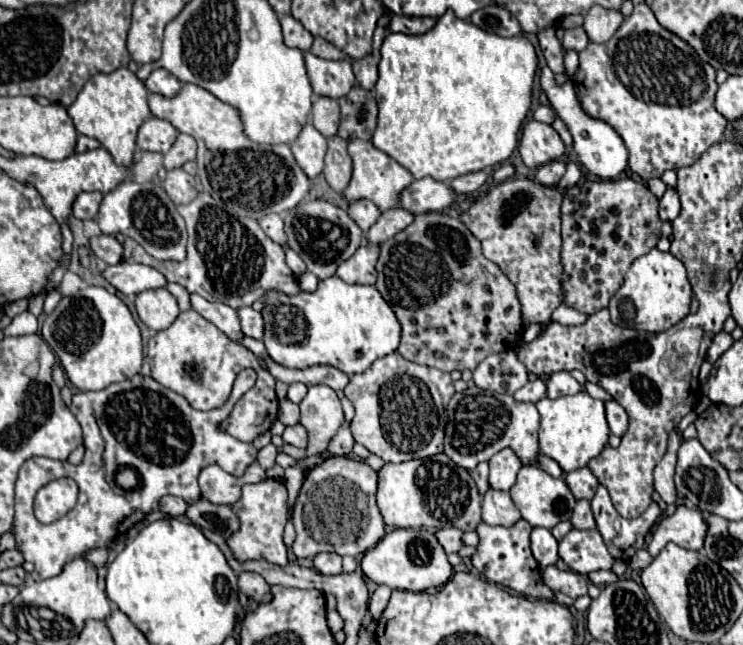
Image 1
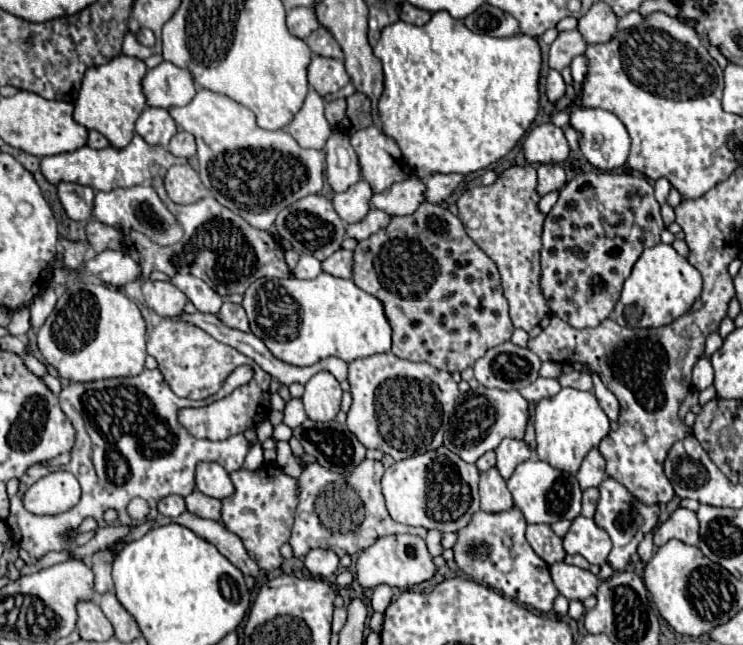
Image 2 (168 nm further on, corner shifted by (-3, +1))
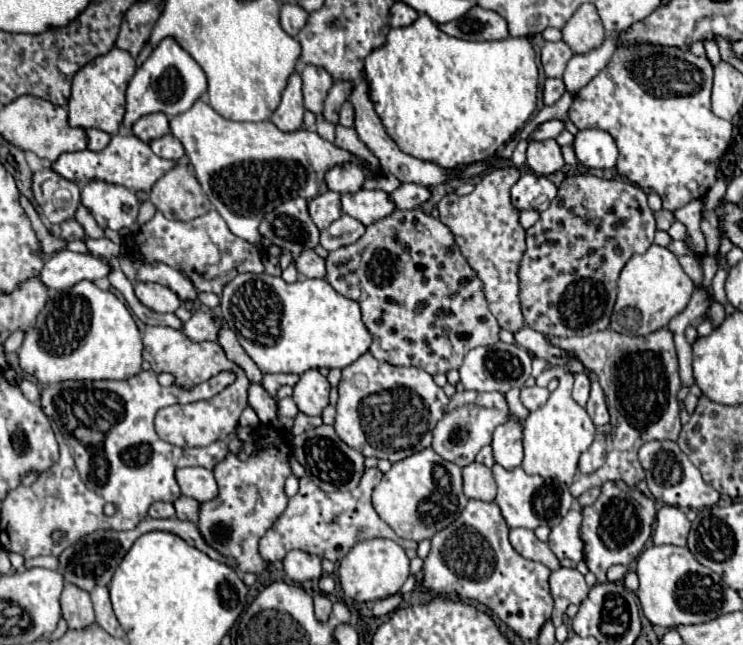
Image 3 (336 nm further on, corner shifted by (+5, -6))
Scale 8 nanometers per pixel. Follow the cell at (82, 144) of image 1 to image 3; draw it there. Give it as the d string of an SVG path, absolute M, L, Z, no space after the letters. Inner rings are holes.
M87 129L87 149L91 151L101 151L103 147L107 147L111 135L99 129Z

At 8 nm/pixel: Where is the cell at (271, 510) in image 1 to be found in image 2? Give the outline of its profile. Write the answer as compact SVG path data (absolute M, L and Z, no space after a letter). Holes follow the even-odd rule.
M263 464L255 472L247 468L231 472L231 482L235 486L235 492L229 498L221 500L223 526L243 540L249 556L257 562L261 570L279 568L283 564L279 548L289 540L295 508L299 502L297 480L287 476L277 464Z

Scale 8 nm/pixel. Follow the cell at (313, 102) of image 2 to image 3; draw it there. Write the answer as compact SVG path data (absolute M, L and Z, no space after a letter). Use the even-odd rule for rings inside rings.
M293 73L287 83L287 89L283 91L281 105L271 115L271 121L281 131L299 131L299 129L305 129L303 113L305 113L305 107L303 107L303 93L301 93L301 77Z

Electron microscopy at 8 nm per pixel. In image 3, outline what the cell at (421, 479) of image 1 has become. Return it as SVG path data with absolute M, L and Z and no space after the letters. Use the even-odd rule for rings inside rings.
M423 449L403 461L393 463L373 491L373 507L399 537L415 541L433 539L435 533L449 527L467 507L461 469L439 457L433 449Z

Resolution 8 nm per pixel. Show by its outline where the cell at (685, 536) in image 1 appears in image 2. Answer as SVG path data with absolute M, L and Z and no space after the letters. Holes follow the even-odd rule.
M687 508L673 510L671 516L659 526L659 530L653 536L655 546L663 546L671 538L677 538L677 540L691 544L691 546L697 544L699 522L697 522L697 514L693 510L687 510Z

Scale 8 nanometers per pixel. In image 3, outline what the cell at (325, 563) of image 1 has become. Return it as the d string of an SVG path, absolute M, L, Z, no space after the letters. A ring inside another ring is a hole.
M289 551L287 557L283 559L283 565L285 565L287 579L291 579L295 583L319 579L323 575L321 559L317 555L309 555L305 551Z

